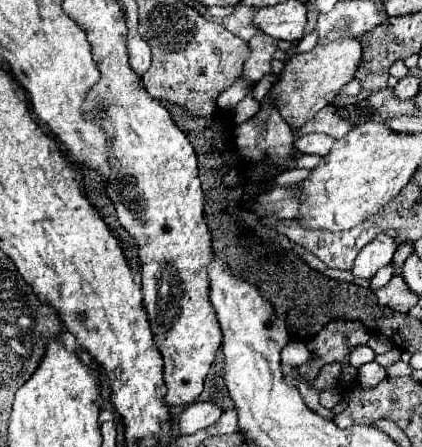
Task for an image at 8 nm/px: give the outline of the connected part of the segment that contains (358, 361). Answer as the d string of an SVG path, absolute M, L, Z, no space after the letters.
M358 346L358 348L354 348L354 350L350 352L350 364L352 364L354 368L360 368L362 364L372 362L374 356L376 356L376 354L374 354L372 348L368 348L368 346Z

